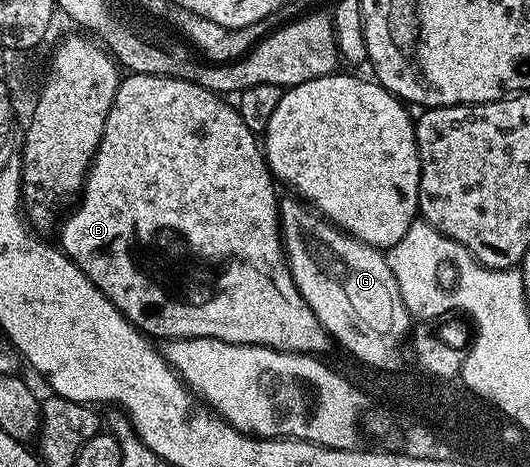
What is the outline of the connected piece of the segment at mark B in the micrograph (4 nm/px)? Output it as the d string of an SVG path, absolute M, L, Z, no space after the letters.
M135 73L126 75L122 79L121 85L117 87L115 94L115 102L111 106L111 114L107 114L107 122L105 123L105 133L101 139L101 145L97 147L97 157L93 159L93 167L89 170L89 175L85 178L85 187L80 193L81 205L74 210L73 216L69 216L65 220L65 225L61 228L61 240L59 239L59 247L74 264L78 264L83 270L83 274L87 274L91 278L91 282L99 290L103 290L103 294L112 302L115 307L126 316L136 328L141 329L146 336L150 338L158 338L157 336L165 336L169 340L191 339L191 338L211 338L219 339L222 342L233 344L261 344L263 347L278 348L279 351L302 352L310 354L323 354L331 345L331 337L325 328L319 322L319 318L315 316L311 310L311 306L307 306L307 302L303 298L303 294L299 294L299 290L295 286L295 278L291 278L291 270L285 258L285 246L281 242L281 217L279 215L279 195L273 189L275 185L275 177L269 170L269 165L265 162L262 145L259 143L258 137L243 122L240 111L236 107L233 108L228 104L228 99L222 98L216 92L204 89L201 85L192 84L191 81L177 80L175 77L169 76L148 76L147 74Z

